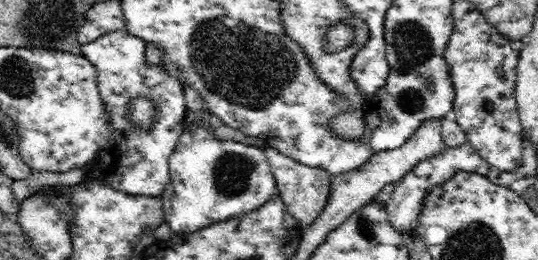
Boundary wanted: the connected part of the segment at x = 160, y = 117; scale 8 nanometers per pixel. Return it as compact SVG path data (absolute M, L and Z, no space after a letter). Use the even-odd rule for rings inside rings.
M123 29L104 34L97 40L81 46L82 55L97 69L99 97L105 103L105 109L109 113L109 121L113 127L108 144L96 154L93 166L87 170L83 182L99 181L115 188L115 190L129 194L159 197L170 181L169 157L175 151L179 137L186 128L184 120L188 108L183 85L163 70L160 65L148 66L145 59L145 44L144 40L131 34L127 29ZM137 97L147 97L155 103L157 114L155 114L153 124L149 128L134 126L128 117L128 102Z

